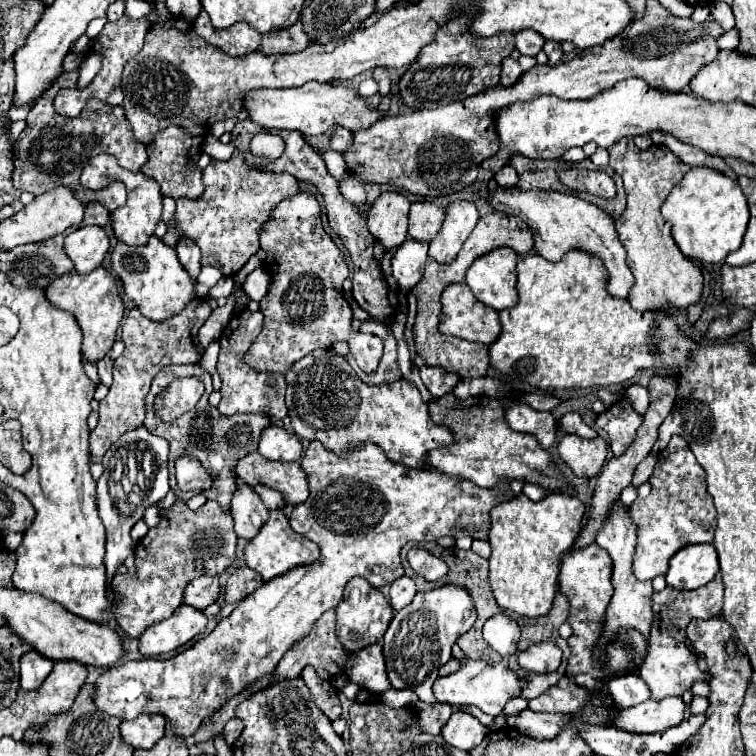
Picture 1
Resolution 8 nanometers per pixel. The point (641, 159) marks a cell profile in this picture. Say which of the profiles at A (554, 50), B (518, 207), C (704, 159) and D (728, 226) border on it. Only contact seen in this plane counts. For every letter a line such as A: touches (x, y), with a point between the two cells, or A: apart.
A: apart
B: touches (625, 258)
C: touches (674, 153)
D: touches (670, 224)

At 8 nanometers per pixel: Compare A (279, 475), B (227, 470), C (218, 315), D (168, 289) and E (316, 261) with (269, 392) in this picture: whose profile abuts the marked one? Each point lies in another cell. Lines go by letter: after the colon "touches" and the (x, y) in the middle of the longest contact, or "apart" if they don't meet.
A: apart
B: touches (242, 412)
C: touches (226, 324)
D: apart
E: touches (250, 346)

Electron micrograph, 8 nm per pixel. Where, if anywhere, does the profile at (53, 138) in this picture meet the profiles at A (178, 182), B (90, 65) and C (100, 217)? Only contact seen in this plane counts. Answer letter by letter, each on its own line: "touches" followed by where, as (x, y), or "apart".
A: touches (146, 158)
B: touches (77, 79)
C: touches (101, 204)

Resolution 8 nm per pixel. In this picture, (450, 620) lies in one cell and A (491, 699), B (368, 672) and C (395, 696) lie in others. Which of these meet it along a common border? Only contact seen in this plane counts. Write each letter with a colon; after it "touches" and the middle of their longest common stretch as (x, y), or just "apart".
A: touches (432, 690)
B: touches (385, 664)
C: touches (408, 689)

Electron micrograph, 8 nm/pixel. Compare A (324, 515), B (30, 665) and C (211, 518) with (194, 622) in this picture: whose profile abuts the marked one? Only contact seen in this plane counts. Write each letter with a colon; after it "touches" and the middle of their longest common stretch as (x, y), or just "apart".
A: touches (153, 656)
B: apart
C: touches (162, 620)

